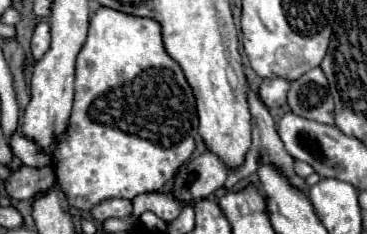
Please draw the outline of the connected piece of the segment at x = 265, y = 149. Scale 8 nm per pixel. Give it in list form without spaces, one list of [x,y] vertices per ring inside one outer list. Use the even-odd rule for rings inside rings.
[[[249,92],[249,108],[251,108],[253,142],[251,142],[251,148],[249,148],[249,152],[247,152],[247,156],[245,156],[245,162],[243,162],[241,166],[237,166],[237,168],[229,174],[229,178],[227,178],[227,182],[225,182],[225,188],[231,188],[233,184],[237,184],[237,180],[247,178],[247,176],[251,176],[253,172],[257,172],[259,164],[269,164],[269,166],[273,166],[281,176],[285,176],[285,178],[291,182],[291,186],[299,188],[301,192],[307,192],[307,184],[305,184],[305,180],[303,180],[303,178],[295,172],[295,168],[293,168],[295,158],[291,158],[291,154],[287,154],[285,146],[283,146],[283,140],[281,140],[279,134],[277,134],[275,122],[273,122],[273,118],[271,118],[267,106],[263,106],[263,102],[259,100],[259,96],[253,94],[253,92]]]

